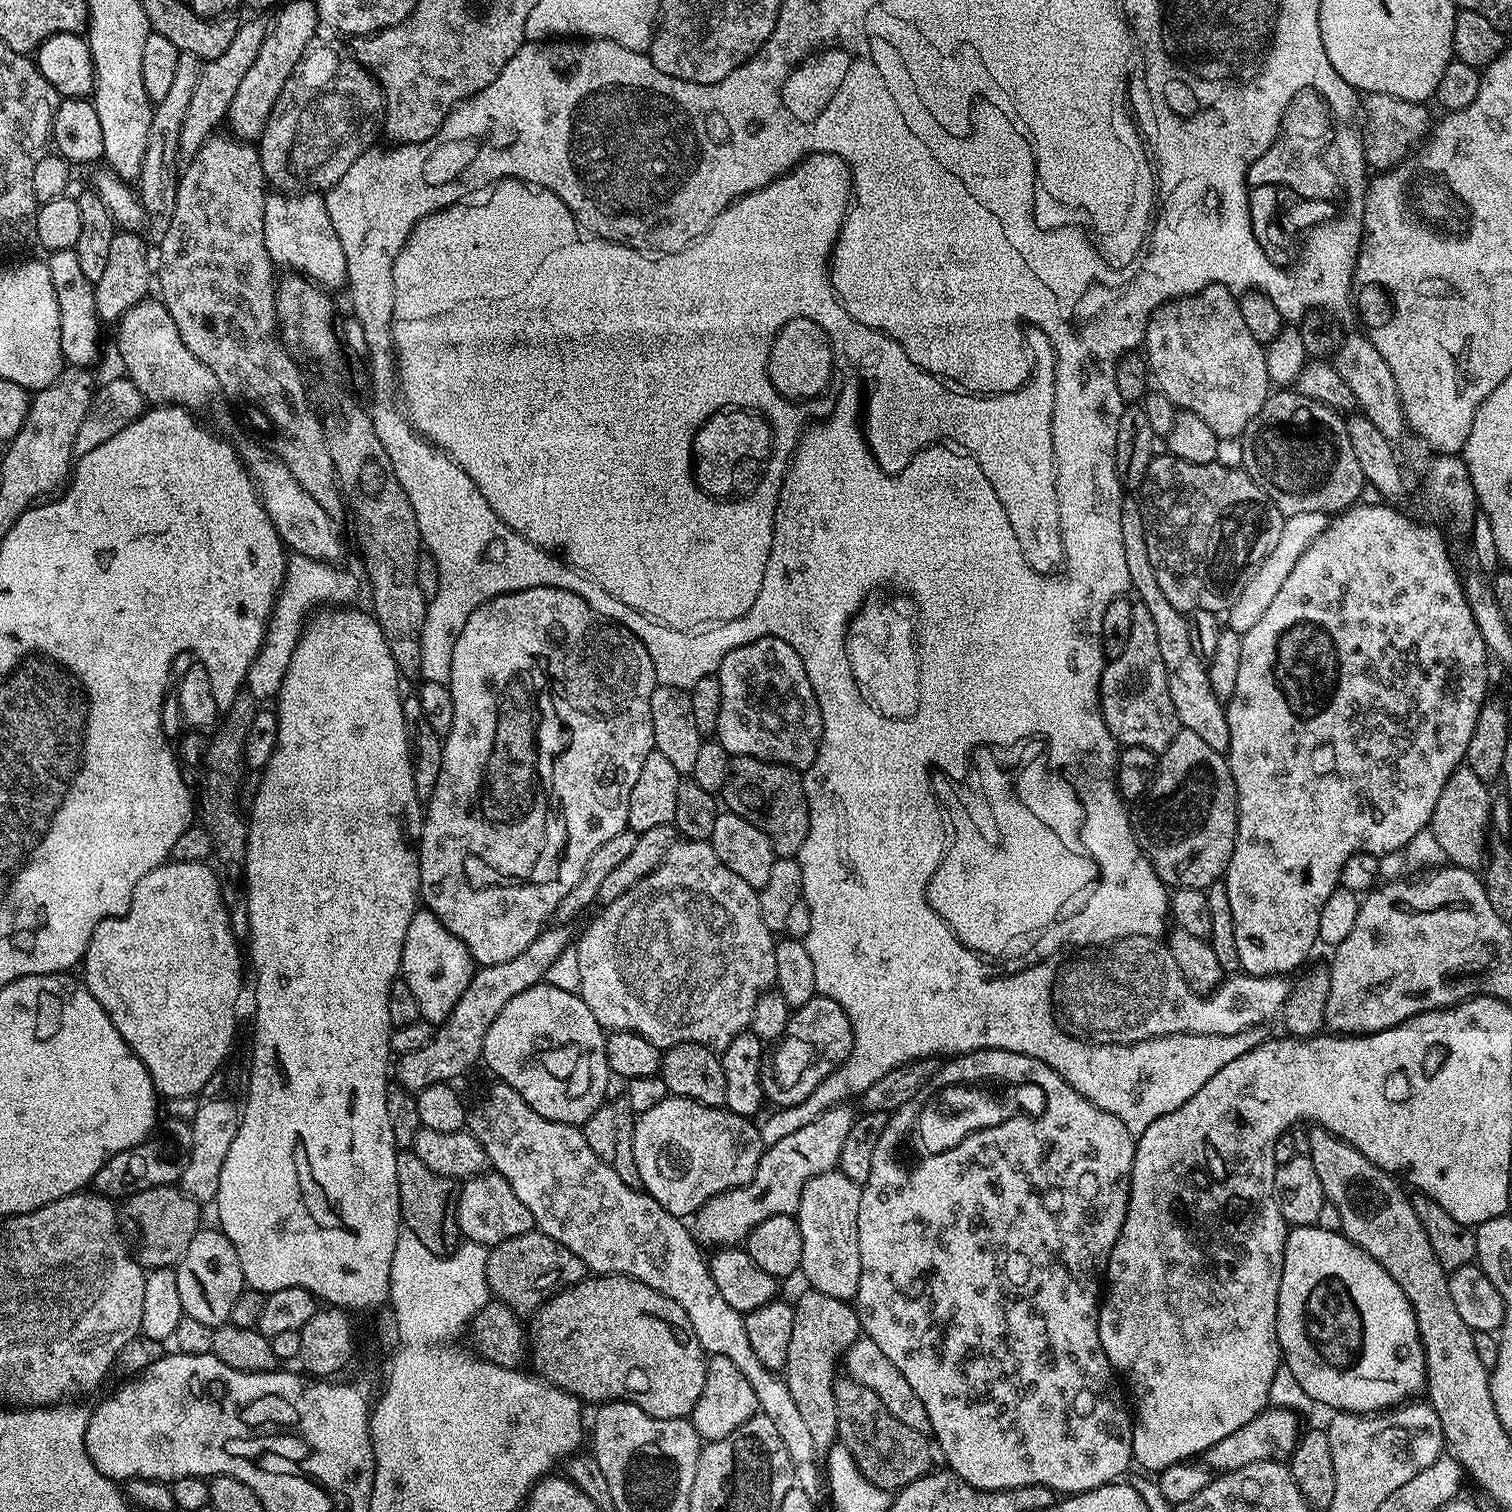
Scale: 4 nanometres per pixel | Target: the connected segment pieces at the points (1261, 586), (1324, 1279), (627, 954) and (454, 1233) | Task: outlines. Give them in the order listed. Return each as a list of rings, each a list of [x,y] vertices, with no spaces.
[[[1323,512],[1294,514],[1285,519],[1282,534],[1274,545],[1274,550],[1268,555],[1266,562],[1262,562],[1262,566],[1256,571],[1254,578],[1250,578],[1250,582],[1246,582],[1246,590],[1242,590],[1242,594],[1238,594],[1238,598],[1228,607],[1227,627],[1243,634],[1250,630],[1250,626],[1254,626],[1262,619],[1262,614],[1266,614],[1270,602],[1274,602],[1278,590],[1282,590],[1282,582],[1286,582],[1286,578],[1290,578],[1290,570],[1294,570],[1294,566],[1302,558],[1302,554],[1325,532],[1329,523],[1329,517]]]
[[[1313,1226],[1311,1228],[1292,1228],[1284,1240],[1284,1261],[1282,1262],[1282,1282],[1278,1286],[1278,1314],[1276,1315],[1276,1337],[1280,1343],[1280,1354],[1285,1365],[1288,1365],[1294,1378],[1298,1378],[1299,1385],[1306,1390],[1306,1394],[1317,1405],[1325,1404],[1336,1412],[1359,1412],[1371,1414],[1397,1407],[1425,1391],[1426,1377],[1424,1375],[1424,1344],[1418,1334],[1418,1326],[1414,1318],[1414,1310],[1402,1294],[1402,1286],[1366,1254],[1354,1242],[1350,1242],[1341,1231],[1331,1232],[1325,1228]]]
[[[681,839],[673,844],[671,850],[666,854],[666,858],[642,882],[638,882],[622,898],[614,898],[614,902],[603,905],[599,909],[600,916],[596,916],[588,924],[588,929],[584,933],[579,933],[574,947],[578,954],[578,967],[582,973],[582,986],[578,995],[590,1006],[590,1014],[599,1022],[601,1028],[609,1033],[613,1032],[636,1032],[642,1038],[650,1041],[655,1048],[673,1048],[682,1042],[694,1042],[713,1050],[723,1050],[734,1042],[738,1034],[749,1031],[754,1014],[754,1006],[758,1002],[760,995],[769,991],[776,982],[776,963],[774,954],[776,953],[776,940],[774,933],[762,922],[762,910],[758,910],[758,892],[751,888],[734,870],[729,870],[714,854],[711,843],[707,840],[686,840]]]
[[[411,1150],[396,1153],[396,1185],[400,1203],[400,1219],[403,1227],[418,1234],[418,1242],[435,1256],[443,1256],[458,1244],[458,1225],[454,1207],[454,1184],[447,1176],[434,1174]]]

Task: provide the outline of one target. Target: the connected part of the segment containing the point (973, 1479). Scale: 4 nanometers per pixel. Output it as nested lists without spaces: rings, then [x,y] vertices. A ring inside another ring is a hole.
[[[997,1048],[965,1052],[941,1063],[936,1073],[928,1080],[928,1084],[934,1084],[942,1080],[940,1076],[950,1074],[966,1078],[982,1076],[982,1080],[990,1080],[990,1086],[1002,1086],[1010,1090],[1018,1086],[1026,1088],[1030,1078],[1032,1080],[1038,1078],[1038,1084],[1044,1086],[1048,1094],[1048,1106],[1044,1108],[1040,1120],[1034,1122],[1014,1120],[1004,1126],[992,1124],[980,1130],[970,1130],[958,1142],[946,1146],[944,1150],[929,1150],[926,1142],[922,1142],[920,1134],[922,1124],[916,1126],[916,1120],[910,1122],[912,1112],[910,1106],[928,1106],[922,1094],[914,1094],[910,1102],[906,1102],[889,1115],[886,1130],[882,1130],[882,1138],[878,1138],[878,1146],[874,1146],[870,1178],[860,1189],[858,1254],[862,1254],[862,1274],[854,1301],[860,1319],[860,1331],[880,1347],[882,1354],[886,1354],[886,1358],[890,1358],[890,1362],[894,1362],[898,1370],[902,1370],[902,1378],[906,1378],[914,1394],[922,1398],[922,1406],[926,1406],[926,1414],[932,1427],[931,1435],[934,1437],[939,1455],[941,1452],[950,1471],[970,1486],[987,1492],[1022,1486],[1046,1486],[1056,1494],[1075,1494],[1089,1492],[1103,1484],[1119,1481],[1123,1477],[1120,1475],[1134,1464],[1132,1459],[1134,1416],[1130,1411],[1125,1389],[1114,1375],[1110,1358],[1106,1358],[1106,1350],[1102,1350],[1102,1338],[1098,1338],[1098,1318],[1099,1303],[1102,1299],[1102,1277],[1108,1267],[1110,1250],[1114,1250],[1114,1242],[1118,1242],[1120,1237],[1122,1222],[1126,1222],[1136,1140],[1130,1134],[1130,1130],[1126,1130],[1126,1126],[1118,1122],[1114,1113],[1102,1110],[1086,1098],[1082,1098],[1082,1094],[1078,1094],[1074,1086],[1070,1086],[1053,1068],[1038,1058]],[[907,1140],[912,1146],[918,1146],[918,1154],[921,1156],[921,1160],[913,1168],[907,1168],[900,1157],[900,1144],[906,1143]]]

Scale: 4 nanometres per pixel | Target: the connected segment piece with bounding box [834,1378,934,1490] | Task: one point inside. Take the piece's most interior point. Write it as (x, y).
(890, 1455)

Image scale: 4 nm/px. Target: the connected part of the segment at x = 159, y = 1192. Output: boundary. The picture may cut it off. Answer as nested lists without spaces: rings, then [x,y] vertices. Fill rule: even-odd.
[[[176,1186],[142,1190],[123,1201],[122,1220],[127,1227],[128,1224],[132,1227],[136,1235],[134,1255],[141,1268],[171,1268],[179,1264],[186,1254],[186,1246],[190,1246],[190,1238],[194,1238],[194,1234],[202,1227],[200,1212],[201,1205]]]

